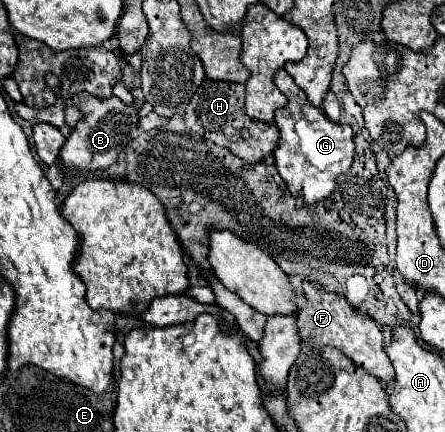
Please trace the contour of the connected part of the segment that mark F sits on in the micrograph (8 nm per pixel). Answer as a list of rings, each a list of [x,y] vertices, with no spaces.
[[[303,281],[303,295],[307,303],[299,309],[297,325],[301,331],[301,339],[305,345],[321,349],[325,345],[341,349],[355,365],[363,367],[367,373],[375,375],[379,381],[393,381],[393,367],[385,353],[383,335],[379,325],[357,307],[351,307],[347,299],[339,293],[331,293],[315,287],[311,281]]]

